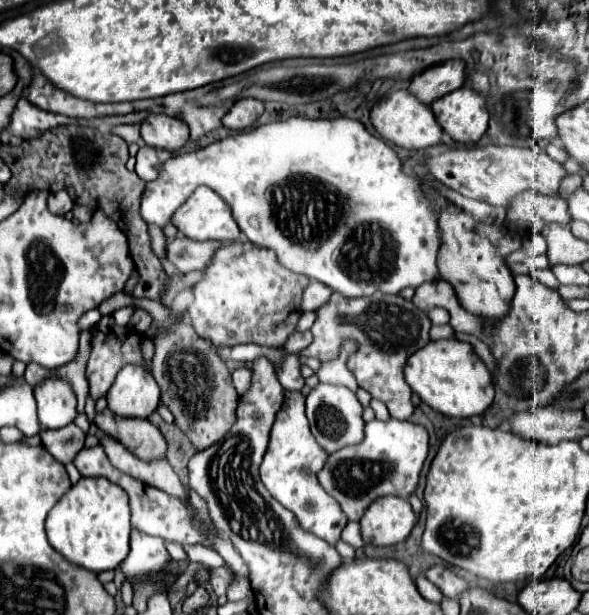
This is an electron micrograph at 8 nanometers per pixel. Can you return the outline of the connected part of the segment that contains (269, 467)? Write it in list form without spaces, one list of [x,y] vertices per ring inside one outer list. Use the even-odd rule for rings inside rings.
[[[288,391],[286,397],[288,397],[286,399],[288,407],[276,415],[270,433],[270,447],[260,465],[260,477],[266,489],[270,491],[270,495],[280,505],[284,505],[294,513],[298,525],[304,531],[310,531],[316,537],[334,545],[340,539],[340,533],[346,527],[348,519],[342,513],[340,505],[320,487],[316,479],[316,473],[324,465],[328,453],[316,443],[316,439],[312,439],[308,419],[304,415],[304,397],[300,393],[288,393]]]

